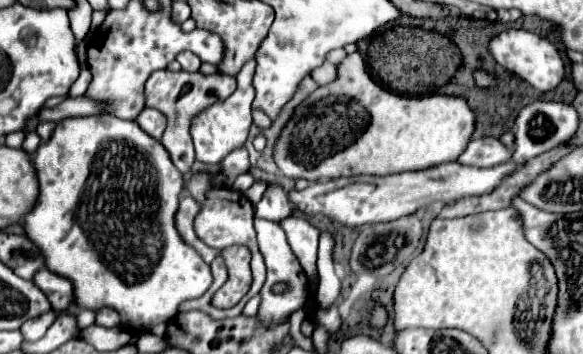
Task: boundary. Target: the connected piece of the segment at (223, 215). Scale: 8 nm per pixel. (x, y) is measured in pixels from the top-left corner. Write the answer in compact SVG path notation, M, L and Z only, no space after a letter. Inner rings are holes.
M198 171L190 177L190 181L186 183L186 191L200 203L200 215L196 215L194 219L194 231L198 235L200 241L204 241L208 247L214 247L214 249L224 249L224 247L230 247L230 245L246 245L252 253L252 287L250 291L244 295L244 299L230 307L230 309L214 309L210 305L210 299L212 295L216 293L216 289L219 289L222 286L222 283L226 281L226 267L222 263L222 259L216 259L212 263L212 285L210 289L206 291L204 297L200 299L192 299L192 301L184 301L180 305L180 311L204 311L206 315L212 315L212 319L230 319L230 317L236 317L242 313L244 305L254 297L258 295L264 279L266 279L266 267L264 267L264 257L260 255L258 251L258 243L256 243L256 231L254 231L254 205L248 201L248 197L240 191L232 191L230 187L224 185L224 189L220 185L214 183L214 173L210 171Z

